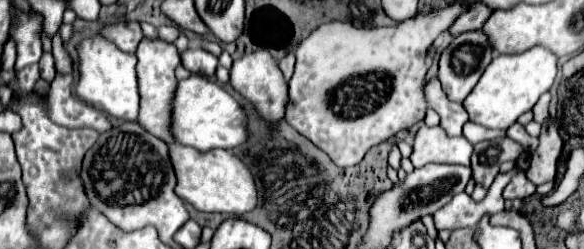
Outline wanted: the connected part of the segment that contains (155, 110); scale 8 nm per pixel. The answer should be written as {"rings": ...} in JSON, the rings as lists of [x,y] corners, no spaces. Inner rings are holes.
{"rings":[[[143,39],[139,43],[137,51],[139,67],[139,95],[141,95],[141,109],[139,109],[139,123],[155,137],[163,139],[165,143],[177,143],[173,137],[173,99],[175,99],[175,89],[177,89],[177,77],[175,69],[181,65],[179,51],[173,43],[165,43],[161,39]]]}

